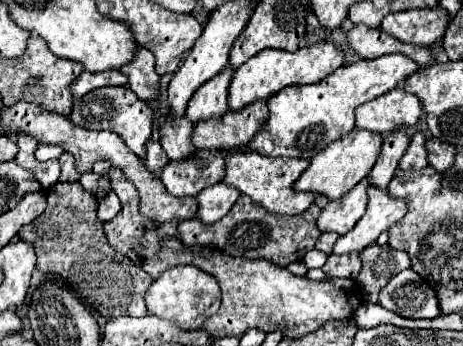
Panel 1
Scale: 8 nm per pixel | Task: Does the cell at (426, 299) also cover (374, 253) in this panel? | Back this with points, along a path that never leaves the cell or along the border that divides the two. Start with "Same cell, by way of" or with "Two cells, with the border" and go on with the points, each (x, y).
Two cells, with the border (378, 303), (379, 292), (389, 283), (389, 280), (391, 280), (393, 276), (399, 274), (399, 272), (404, 272), (405, 270), (411, 268)

